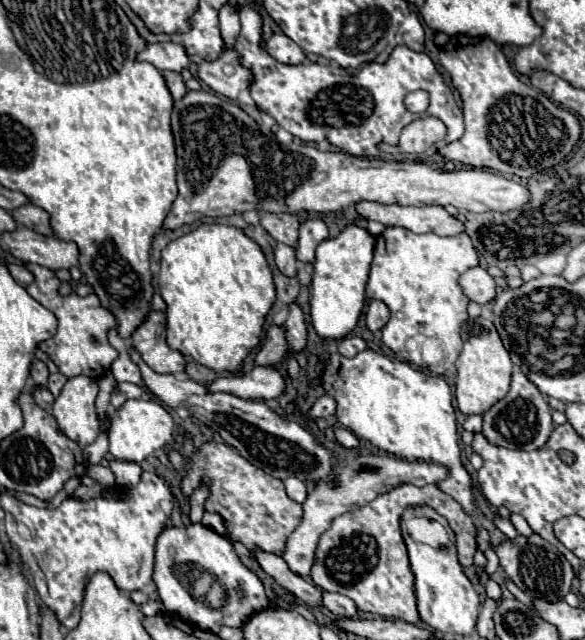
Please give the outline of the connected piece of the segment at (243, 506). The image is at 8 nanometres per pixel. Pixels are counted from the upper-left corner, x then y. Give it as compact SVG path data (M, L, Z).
M205 442L195 450L193 466L183 478L181 488L185 498L201 484L201 478L209 478L211 494L205 502L205 510L219 512L229 524L229 538L243 542L247 548L263 548L277 556L283 556L283 548L291 532L299 526L301 504L293 502L285 494L285 486L279 478L269 476L261 468L249 464L235 448L219 442Z

